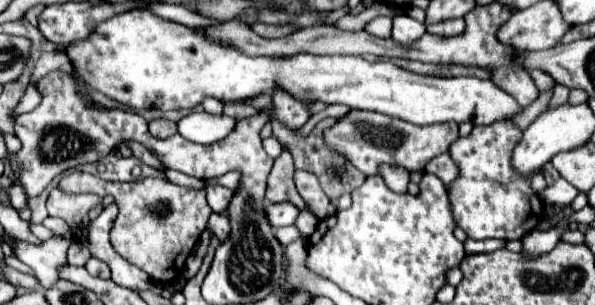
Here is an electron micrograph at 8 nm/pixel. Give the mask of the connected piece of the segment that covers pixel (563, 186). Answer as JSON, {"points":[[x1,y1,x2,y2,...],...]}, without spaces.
{"points":[[560,178,540,192,539,197,545,204,569,205,578,194,579,191,575,187,564,178]]}

